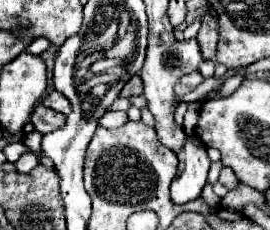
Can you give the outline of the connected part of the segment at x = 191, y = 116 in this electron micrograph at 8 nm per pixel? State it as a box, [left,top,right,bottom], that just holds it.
[183,102,199,134]

